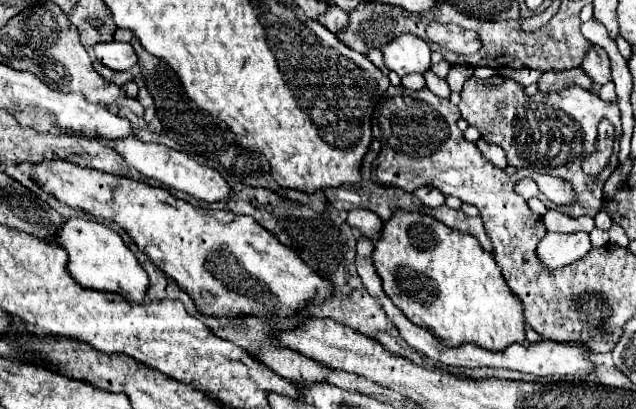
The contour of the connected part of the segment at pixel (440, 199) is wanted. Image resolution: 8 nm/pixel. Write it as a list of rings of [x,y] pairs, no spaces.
[[[424,185],[424,187],[416,189],[414,195],[424,205],[428,205],[428,207],[440,207],[440,205],[444,205],[444,195],[440,191],[436,191],[436,187],[432,187],[432,185]]]

